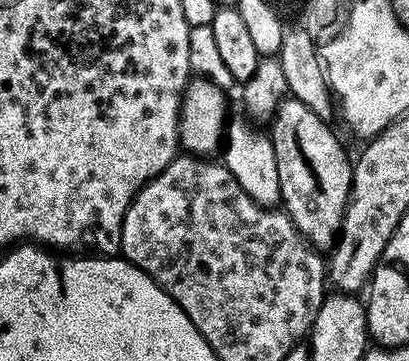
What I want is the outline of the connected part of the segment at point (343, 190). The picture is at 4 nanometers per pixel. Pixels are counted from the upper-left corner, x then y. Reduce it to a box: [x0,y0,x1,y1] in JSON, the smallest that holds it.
[269,97,353,253]

